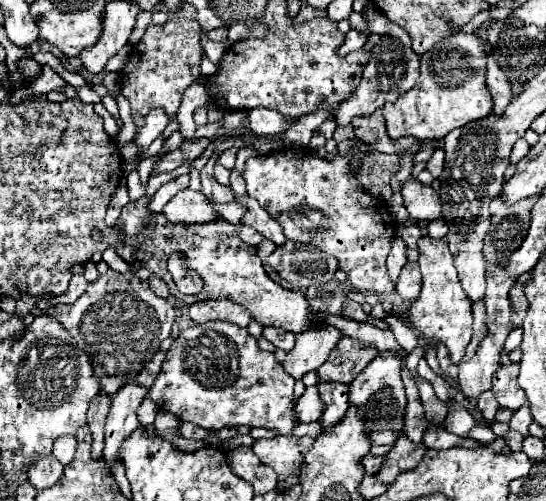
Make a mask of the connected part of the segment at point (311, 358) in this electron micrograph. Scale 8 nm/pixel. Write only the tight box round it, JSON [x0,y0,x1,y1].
[283,326,339,380]

